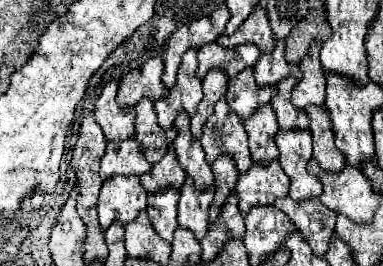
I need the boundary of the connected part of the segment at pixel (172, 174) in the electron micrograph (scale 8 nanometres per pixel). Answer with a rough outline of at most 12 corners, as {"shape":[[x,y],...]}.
{"shape":[[173,148],[141,178],[153,194],[165,188],[179,190],[185,172]]}

